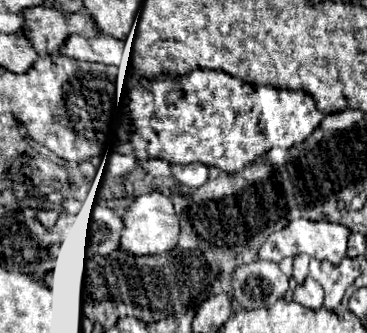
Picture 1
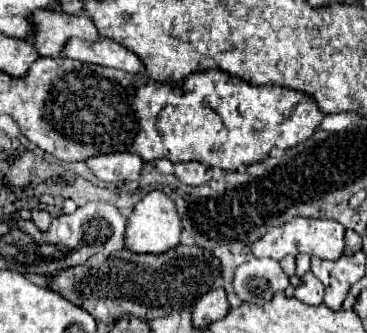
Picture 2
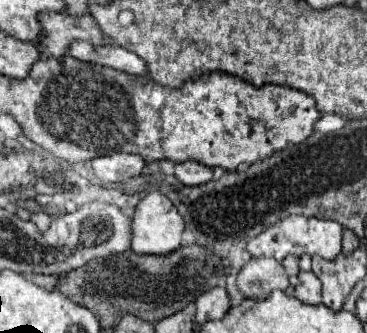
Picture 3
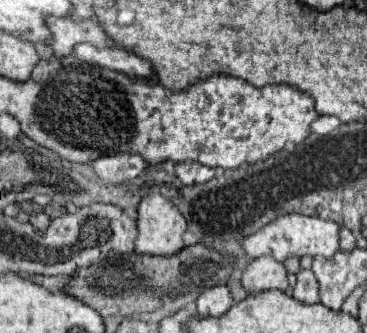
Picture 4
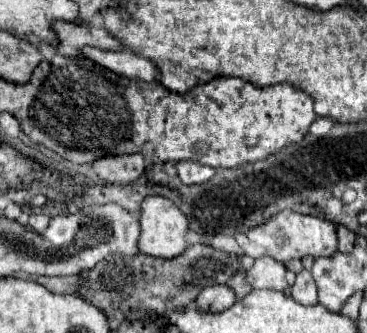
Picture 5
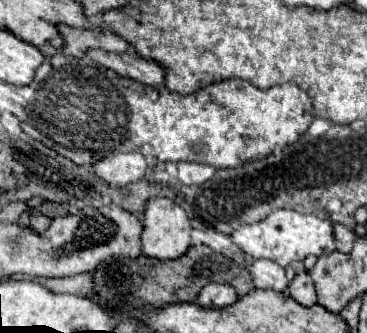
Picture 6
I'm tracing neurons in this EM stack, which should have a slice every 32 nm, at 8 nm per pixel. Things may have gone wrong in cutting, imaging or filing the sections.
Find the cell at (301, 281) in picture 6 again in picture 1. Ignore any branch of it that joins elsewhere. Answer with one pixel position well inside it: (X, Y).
(310, 294)

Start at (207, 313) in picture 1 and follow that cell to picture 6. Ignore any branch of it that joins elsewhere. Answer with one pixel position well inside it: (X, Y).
(215, 295)

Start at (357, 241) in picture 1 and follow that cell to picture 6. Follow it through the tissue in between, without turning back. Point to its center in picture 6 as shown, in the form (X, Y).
(345, 238)

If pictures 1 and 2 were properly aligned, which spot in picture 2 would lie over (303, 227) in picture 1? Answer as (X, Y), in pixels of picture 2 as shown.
(302, 226)

